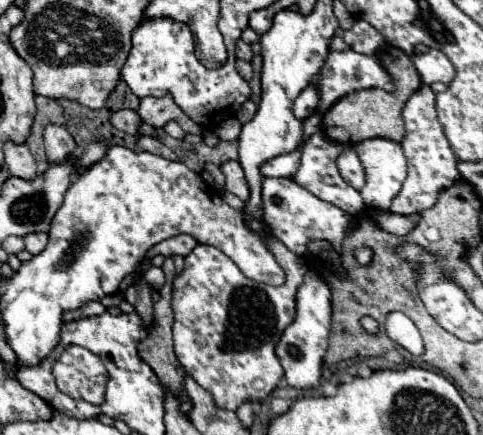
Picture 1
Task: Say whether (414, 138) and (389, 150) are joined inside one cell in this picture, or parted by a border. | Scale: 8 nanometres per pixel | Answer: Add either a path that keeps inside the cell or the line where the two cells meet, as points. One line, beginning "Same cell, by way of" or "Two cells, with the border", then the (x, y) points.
Two cells, with the border (390, 210), (393, 205), (392, 200), (397, 196), (397, 193), (400, 193), (405, 177), (408, 175), (407, 160), (400, 143)

